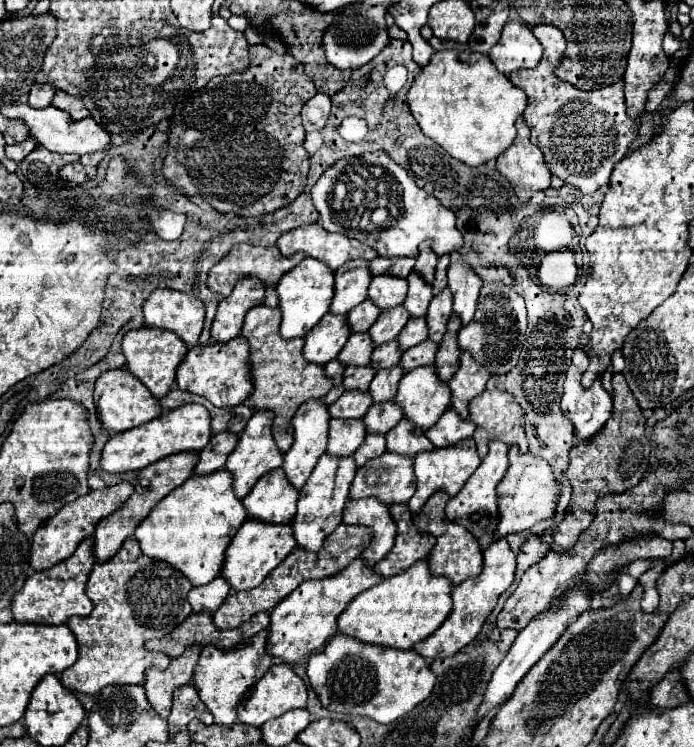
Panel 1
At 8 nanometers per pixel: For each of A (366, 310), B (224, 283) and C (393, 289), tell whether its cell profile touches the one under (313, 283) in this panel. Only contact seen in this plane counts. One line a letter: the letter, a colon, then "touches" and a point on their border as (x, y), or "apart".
A: apart
B: touches (290, 268)
C: apart

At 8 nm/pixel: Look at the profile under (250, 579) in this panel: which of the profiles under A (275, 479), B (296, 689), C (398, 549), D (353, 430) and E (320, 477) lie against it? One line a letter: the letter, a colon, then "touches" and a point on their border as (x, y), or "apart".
A: touches (269, 522)
B: apart
C: apart
D: apart
E: touches (293, 533)

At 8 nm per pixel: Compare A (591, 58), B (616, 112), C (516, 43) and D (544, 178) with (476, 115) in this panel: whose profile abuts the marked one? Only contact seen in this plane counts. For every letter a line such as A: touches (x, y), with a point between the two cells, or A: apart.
A: apart
B: touches (522, 90)
C: touches (496, 66)
D: touches (514, 137)

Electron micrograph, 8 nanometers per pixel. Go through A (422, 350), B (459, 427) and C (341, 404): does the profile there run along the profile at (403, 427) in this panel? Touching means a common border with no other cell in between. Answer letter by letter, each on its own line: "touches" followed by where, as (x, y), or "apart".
A: apart
B: touches (429, 439)
C: apart

